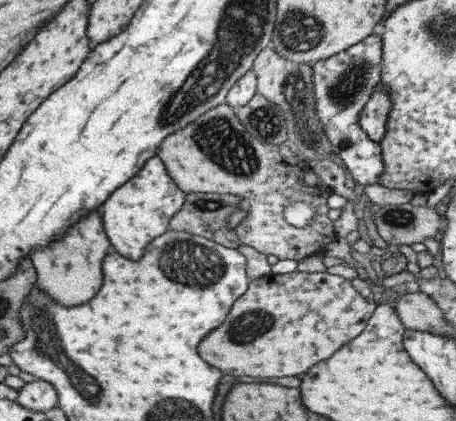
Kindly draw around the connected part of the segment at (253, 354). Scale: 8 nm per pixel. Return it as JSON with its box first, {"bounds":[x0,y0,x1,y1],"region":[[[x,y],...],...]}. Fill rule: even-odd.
{"bounds":[198,273,377,376],"region":[[[270,273],[252,279],[246,293],[232,303],[226,322],[206,334],[198,348],[200,358],[232,376],[298,376],[362,333],[377,306],[377,300],[362,298],[360,289],[342,276]]]}

